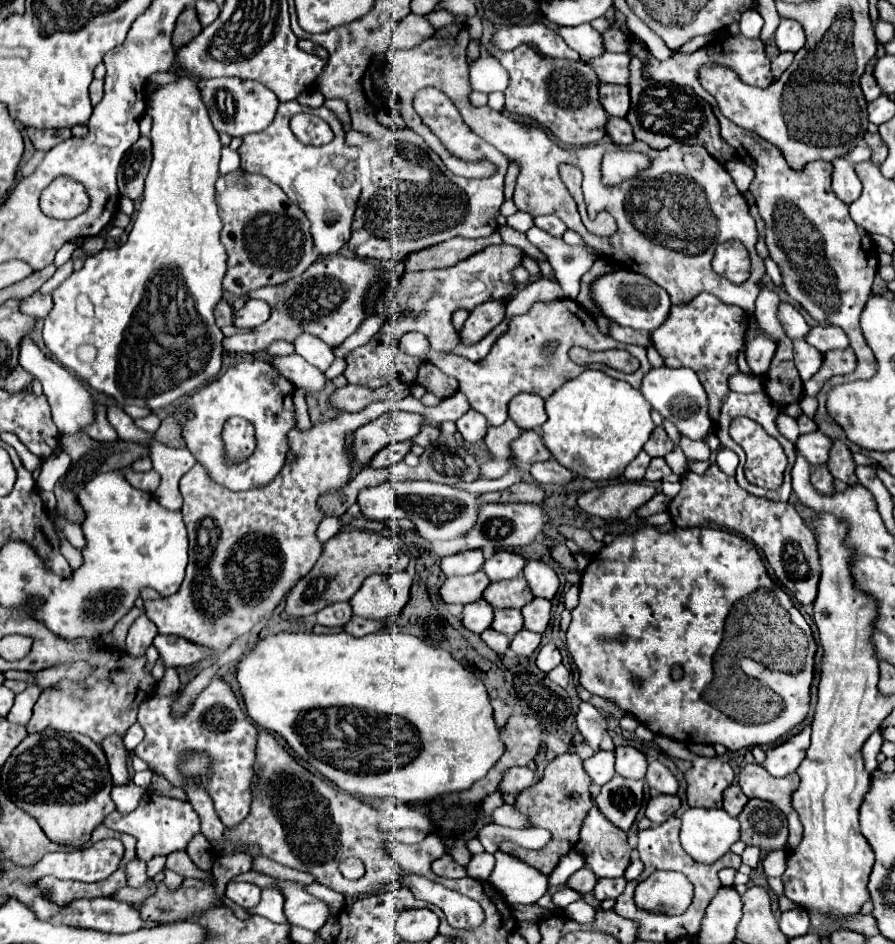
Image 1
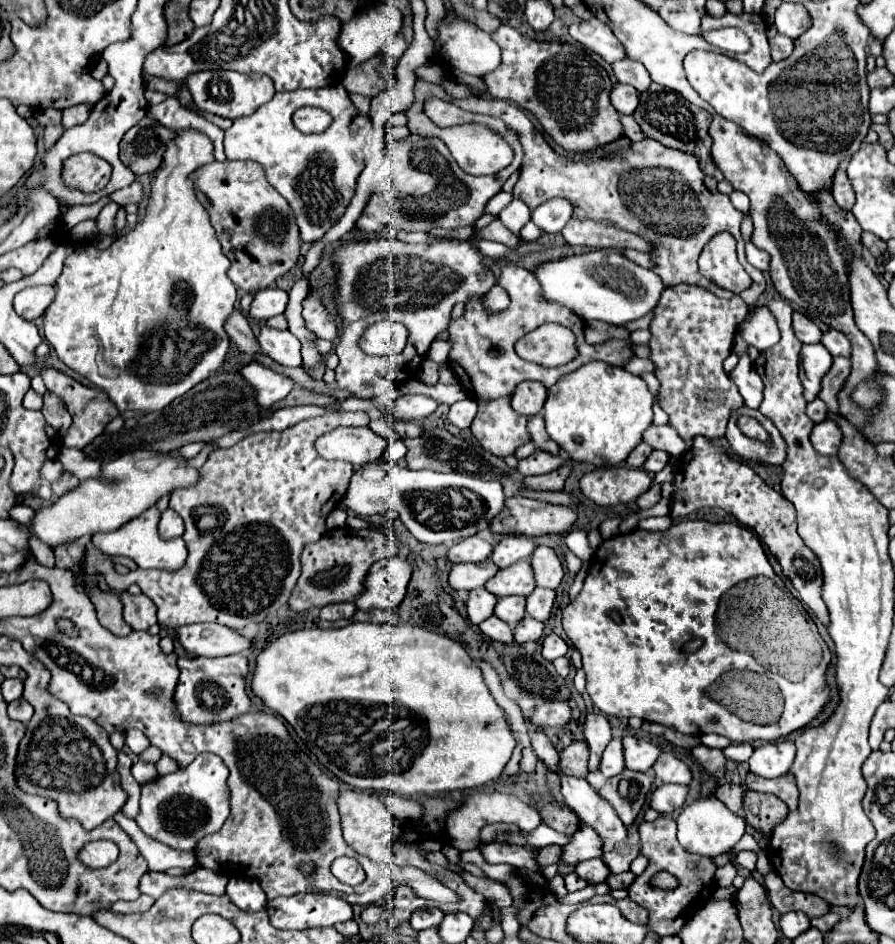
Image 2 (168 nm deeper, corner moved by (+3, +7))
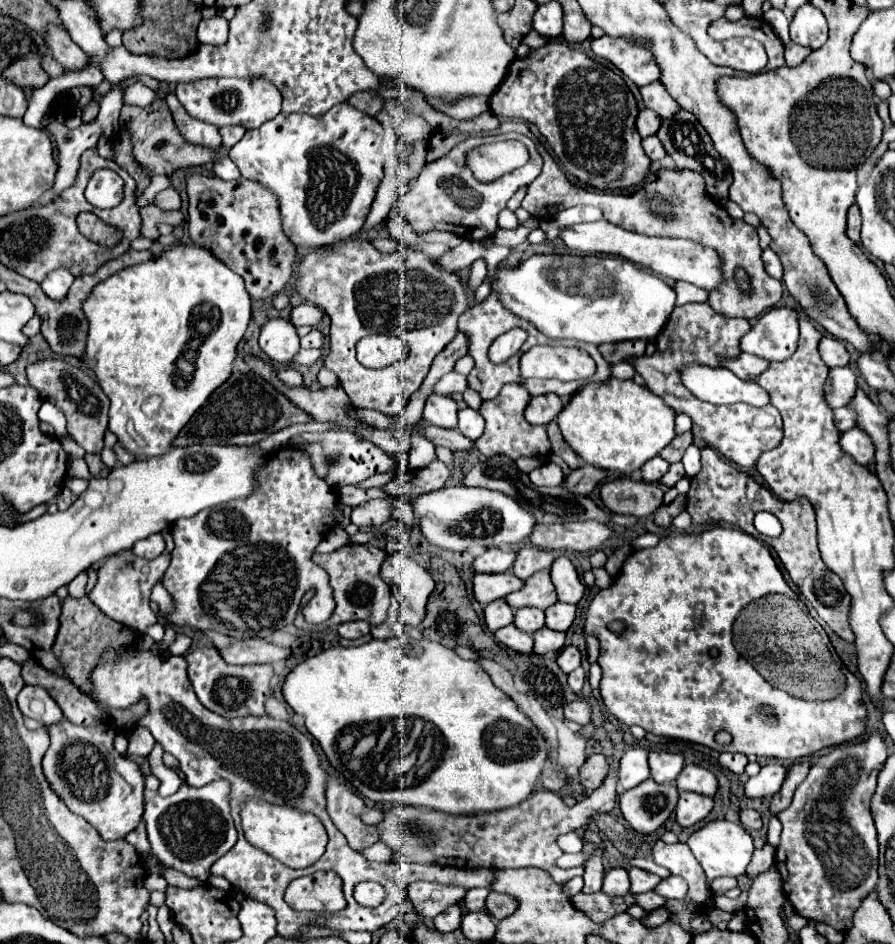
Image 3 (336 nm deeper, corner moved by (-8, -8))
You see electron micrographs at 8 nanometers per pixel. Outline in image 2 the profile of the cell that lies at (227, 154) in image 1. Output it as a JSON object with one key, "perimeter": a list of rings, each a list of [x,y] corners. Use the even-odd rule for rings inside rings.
{"perimeter":[[[167,97],[163,103],[149,107],[149,113],[155,121],[159,121],[161,125],[169,127],[169,129],[197,129],[201,133],[205,133],[211,143],[213,143],[213,157],[217,161],[225,161],[225,151],[223,151],[223,131],[219,127],[215,127],[213,123],[205,121],[203,117],[199,117],[197,113],[185,111],[179,103],[177,97]]]}

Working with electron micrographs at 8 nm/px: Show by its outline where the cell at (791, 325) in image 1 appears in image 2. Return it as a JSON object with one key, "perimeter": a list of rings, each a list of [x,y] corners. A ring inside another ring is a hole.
{"perimeter":[[[793,313],[793,329],[795,329],[795,335],[803,343],[819,343],[821,341],[821,333],[823,331],[817,327],[815,321],[811,321],[803,313]]]}

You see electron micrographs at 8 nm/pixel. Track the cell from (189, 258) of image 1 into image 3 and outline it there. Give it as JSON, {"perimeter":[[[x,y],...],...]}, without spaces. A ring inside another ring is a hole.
{"perimeter":[[[182,240],[174,246],[170,246],[168,250],[164,250],[158,258],[124,268],[124,270],[116,272],[114,276],[98,282],[92,288],[92,292],[88,294],[88,298],[84,300],[82,312],[88,320],[88,336],[86,336],[86,348],[84,348],[84,354],[80,356],[80,360],[84,362],[86,368],[94,370],[100,388],[110,398],[110,426],[108,428],[118,436],[118,440],[124,444],[124,448],[128,452],[136,454],[136,458],[152,458],[152,456],[160,456],[160,454],[170,450],[170,442],[174,440],[176,432],[180,432],[180,428],[206,402],[206,398],[230,378],[232,364],[236,360],[238,342],[242,340],[242,336],[250,324],[250,318],[252,318],[252,304],[250,304],[248,292],[244,290],[244,280],[236,272],[232,272],[224,262],[220,262],[212,254],[212,250],[208,250],[200,244],[194,244],[192,240]]]}

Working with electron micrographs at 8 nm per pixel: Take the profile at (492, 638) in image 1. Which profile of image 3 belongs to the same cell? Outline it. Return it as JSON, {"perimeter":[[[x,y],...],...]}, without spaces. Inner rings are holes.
{"perimeter":[[[512,624],[496,630],[494,636],[496,636],[498,642],[502,642],[506,648],[510,648],[514,652],[520,652],[520,654],[530,654],[532,652],[532,636],[518,630]]]}

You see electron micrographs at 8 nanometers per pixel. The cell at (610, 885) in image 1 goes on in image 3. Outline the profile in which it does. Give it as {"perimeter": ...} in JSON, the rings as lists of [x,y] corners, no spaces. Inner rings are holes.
{"perimeter":[[[646,892],[646,894],[636,894],[634,896],[636,898],[636,902],[644,908],[644,910],[654,910],[654,908],[660,908],[666,900],[662,898],[662,896],[658,896],[656,892]]]}

